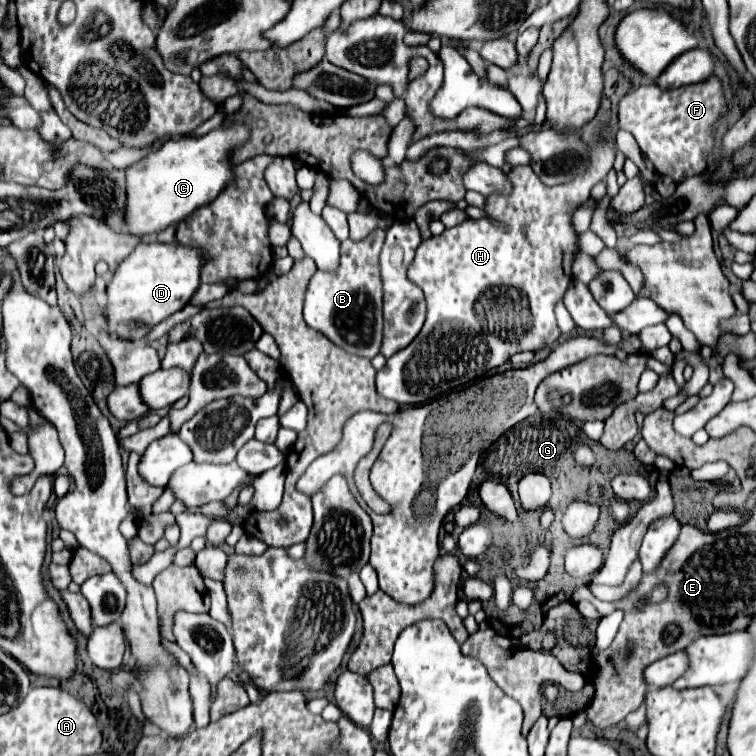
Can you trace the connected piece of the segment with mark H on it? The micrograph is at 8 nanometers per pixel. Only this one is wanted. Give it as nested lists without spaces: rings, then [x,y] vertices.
[[[602,130],[600,136],[598,136],[598,140],[596,140],[596,144],[592,144],[592,146],[588,146],[588,148],[590,148],[590,150],[588,150],[588,162],[590,162],[590,164],[588,164],[588,168],[586,168],[580,176],[576,176],[572,182],[548,188],[548,186],[544,186],[544,184],[538,180],[538,176],[532,172],[530,166],[518,166],[518,168],[514,168],[514,170],[508,172],[508,180],[510,180],[510,186],[512,186],[510,194],[490,194],[490,196],[486,198],[486,204],[484,204],[484,208],[482,208],[484,214],[486,214],[484,218],[480,218],[480,220],[468,218],[468,220],[464,220],[462,224],[458,224],[458,226],[454,226],[454,228],[450,228],[450,230],[444,230],[440,236],[432,236],[432,238],[424,240],[424,242],[418,246],[416,256],[414,256],[412,264],[408,266],[408,280],[414,282],[418,288],[422,288],[424,298],[426,298],[426,306],[428,306],[428,314],[426,314],[426,322],[424,322],[420,334],[418,334],[404,350],[400,350],[400,352],[396,352],[392,358],[388,358],[386,366],[376,374],[376,390],[378,390],[378,394],[380,394],[382,398],[394,400],[394,402],[398,402],[398,404],[424,404],[424,402],[430,402],[430,400],[434,400],[434,398],[440,398],[440,396],[452,392],[452,390],[464,388],[464,386],[470,384],[472,380],[482,378],[488,370],[498,368],[498,366],[502,366],[504,362],[508,362],[510,356],[514,356],[516,352],[538,352],[538,350],[542,350],[542,348],[546,348],[546,346],[552,346],[552,344],[560,338],[560,328],[556,326],[554,308],[556,308],[558,302],[564,302],[564,294],[568,292],[568,288],[570,288],[572,282],[574,282],[574,278],[572,278],[572,264],[574,264],[574,260],[576,260],[576,256],[578,256],[578,252],[580,252],[580,248],[578,248],[580,234],[576,232],[576,228],[574,228],[574,224],[572,224],[572,216],[574,216],[574,212],[578,210],[578,206],[582,206],[582,204],[590,198],[592,186],[594,186],[596,182],[604,180],[606,174],[608,174],[608,170],[610,170],[612,164],[614,164],[616,142],[614,142],[612,132],[610,132],[610,130]]]

